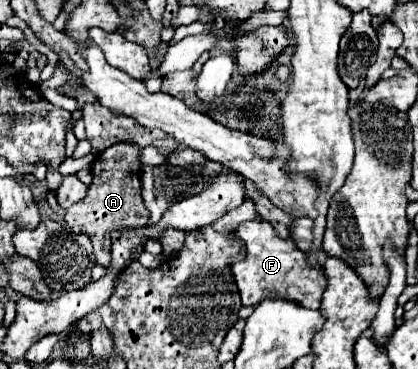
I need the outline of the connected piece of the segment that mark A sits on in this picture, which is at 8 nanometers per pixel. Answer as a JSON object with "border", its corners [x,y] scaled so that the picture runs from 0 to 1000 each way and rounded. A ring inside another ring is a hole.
{"border":[[[280,388],[237,415],[218,447],[222,491],[208,512],[208,534],[184,545],[156,572],[156,604],[175,631],[203,631],[227,675],[232,713],[246,724],[266,718],[266,631],[352,610],[356,572],[337,545],[337,442],[333,398],[313,388]]]}

